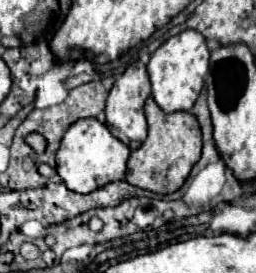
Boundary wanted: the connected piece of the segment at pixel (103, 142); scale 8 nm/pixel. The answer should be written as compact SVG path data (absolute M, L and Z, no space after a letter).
M93 117L79 119L65 131L61 139L61 147L57 151L57 173L65 181L67 189L75 193L91 193L111 181L123 179L129 155L131 149L117 139L105 123L99 123Z

